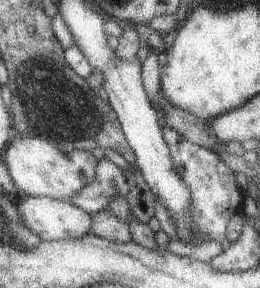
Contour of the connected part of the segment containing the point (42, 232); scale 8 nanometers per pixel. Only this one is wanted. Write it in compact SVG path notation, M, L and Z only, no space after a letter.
M26 197L17 204L21 224L41 241L75 239L90 233L91 215L68 201Z

